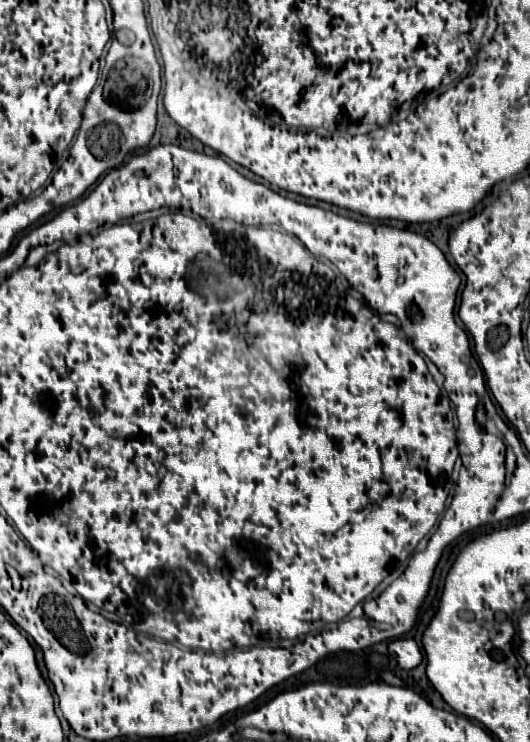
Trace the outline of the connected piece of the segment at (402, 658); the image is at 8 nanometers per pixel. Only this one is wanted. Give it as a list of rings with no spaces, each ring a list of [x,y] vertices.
[[[397,639],[397,641],[391,641],[389,643],[389,653],[397,659],[399,667],[405,669],[405,671],[415,669],[423,661],[421,649],[415,643],[415,639]]]

